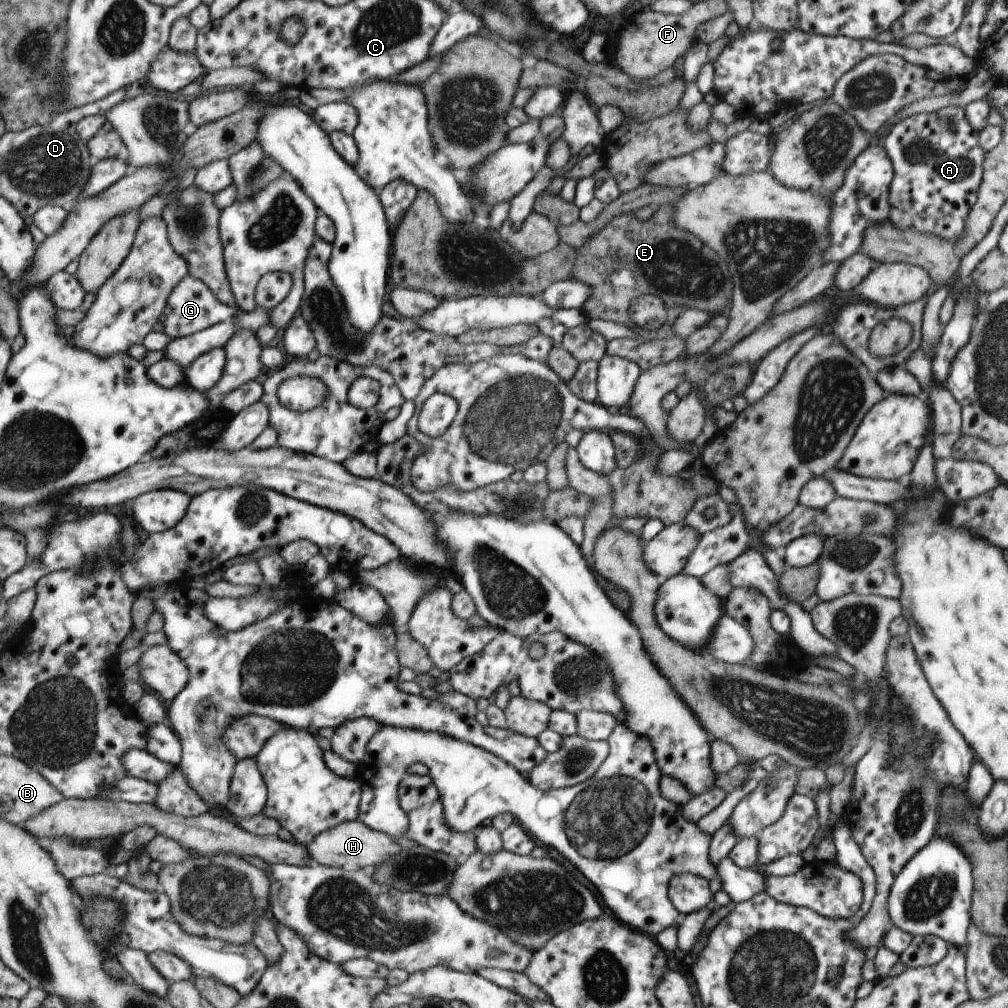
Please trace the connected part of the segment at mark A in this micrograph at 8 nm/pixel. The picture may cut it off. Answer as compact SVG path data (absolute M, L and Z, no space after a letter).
M943 107L936 112L923 112L906 117L883 137L883 148L893 162L894 178L890 183L888 221L899 230L915 230L919 234L933 234L952 245L963 236L966 218L976 202L979 184L982 182L982 161L985 153L979 146L979 132L971 128L965 118L965 107Z

